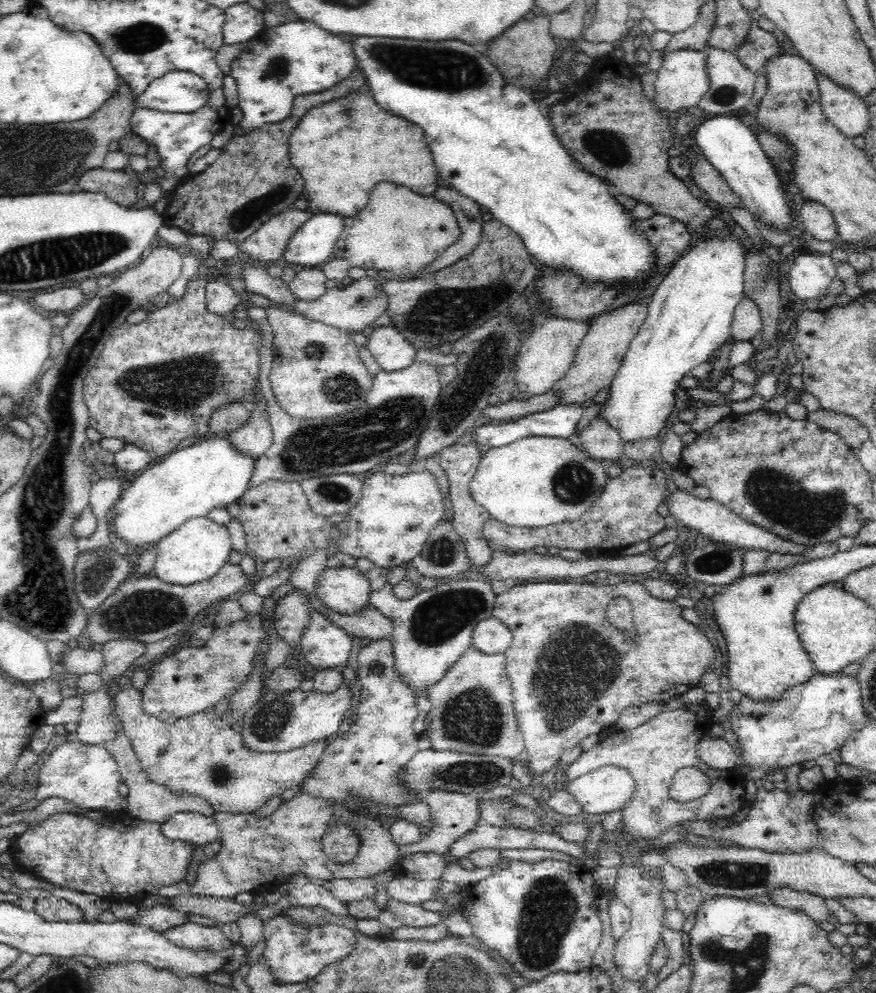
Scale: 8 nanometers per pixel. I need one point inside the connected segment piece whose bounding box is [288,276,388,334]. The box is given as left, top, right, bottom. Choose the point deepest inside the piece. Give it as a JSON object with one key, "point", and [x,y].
{"point":[351,309]}

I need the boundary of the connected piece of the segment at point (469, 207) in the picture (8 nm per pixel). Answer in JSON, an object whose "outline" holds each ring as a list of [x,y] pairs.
{"outline":[[[443,187],[436,188],[436,192],[433,195],[436,197],[436,200],[444,202],[444,204],[452,209],[452,213],[454,213],[456,221],[458,221],[460,238],[441,256],[438,256],[432,264],[428,264],[427,268],[419,271],[417,278],[424,276],[424,274],[432,274],[432,272],[444,270],[444,268],[453,265],[456,261],[463,260],[476,249],[482,235],[483,214],[476,207],[474,200],[460,194],[454,189]]]}

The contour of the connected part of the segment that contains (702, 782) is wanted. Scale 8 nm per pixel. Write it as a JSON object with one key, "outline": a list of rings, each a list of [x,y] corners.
{"outline":[[[693,767],[682,768],[670,780],[670,798],[681,803],[708,796],[711,782],[704,773]]]}

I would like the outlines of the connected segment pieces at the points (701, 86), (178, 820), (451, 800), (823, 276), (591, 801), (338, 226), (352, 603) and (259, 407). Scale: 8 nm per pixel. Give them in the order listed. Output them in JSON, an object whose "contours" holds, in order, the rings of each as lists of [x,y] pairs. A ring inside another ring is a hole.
{"contours":[[[[678,49],[672,52],[664,52],[661,55],[662,66],[654,83],[656,90],[652,103],[658,107],[658,111],[664,113],[682,111],[688,107],[696,107],[702,97],[708,92],[708,75],[706,74],[706,51],[698,49]]],[[[179,812],[168,818],[161,832],[169,840],[180,840],[200,848],[220,839],[220,830],[213,817],[197,812]]],[[[442,789],[429,790],[424,796],[424,800],[428,803],[430,809],[430,817],[432,817],[433,828],[428,834],[423,835],[418,843],[404,844],[404,846],[398,845],[398,860],[393,865],[390,873],[401,876],[404,875],[403,869],[401,868],[401,860],[409,854],[417,852],[432,852],[438,853],[440,857],[446,859],[446,867],[451,866],[453,863],[457,863],[458,858],[449,856],[449,846],[454,844],[458,838],[466,836],[468,832],[474,832],[478,826],[480,826],[479,818],[479,800],[476,799],[477,793],[464,794],[460,792],[448,792]]],[[[803,252],[794,259],[790,268],[790,287],[798,300],[806,301],[825,295],[837,276],[830,256],[814,256]]],[[[609,765],[569,781],[564,788],[574,797],[582,811],[604,814],[604,812],[614,812],[624,808],[626,801],[634,794],[635,782],[624,768]]],[[[330,213],[313,215],[290,240],[284,260],[302,264],[304,268],[323,265],[332,258],[343,228],[344,219],[340,216]]],[[[350,562],[330,564],[323,570],[314,592],[325,606],[338,614],[358,614],[370,606],[370,583]]],[[[256,378],[256,384],[252,389],[254,389],[256,402],[252,400],[248,404],[250,418],[246,420],[244,426],[236,428],[234,432],[227,434],[226,437],[240,454],[247,454],[257,459],[272,446],[273,430],[268,419],[260,413],[267,410],[267,406],[263,396],[261,396],[258,378]]]]}

